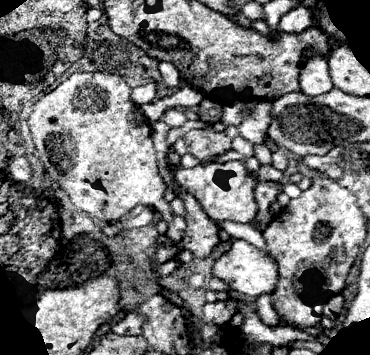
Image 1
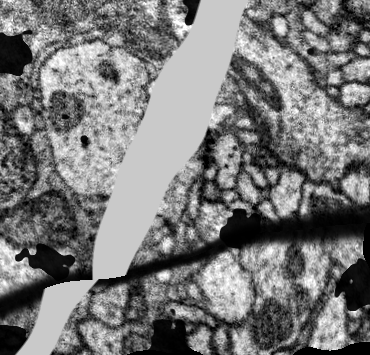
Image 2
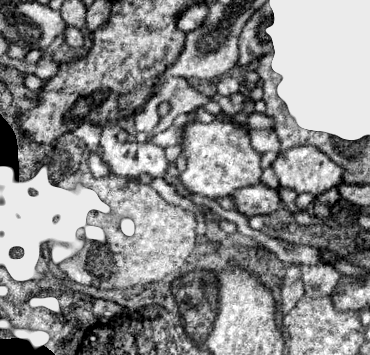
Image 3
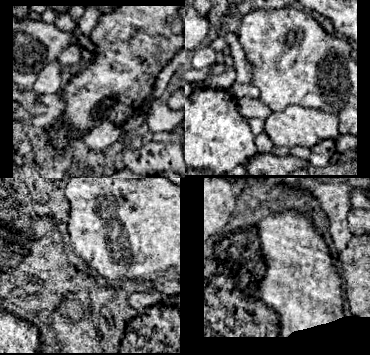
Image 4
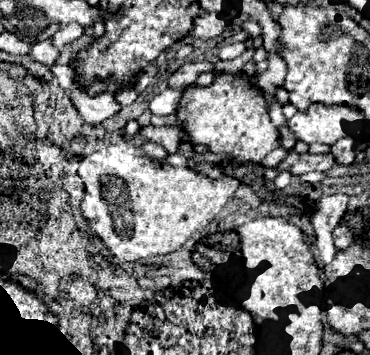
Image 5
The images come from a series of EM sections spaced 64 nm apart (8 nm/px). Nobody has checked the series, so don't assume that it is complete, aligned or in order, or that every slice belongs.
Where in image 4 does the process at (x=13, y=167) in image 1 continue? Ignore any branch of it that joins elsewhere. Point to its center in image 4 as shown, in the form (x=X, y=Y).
(x=141, y=301)

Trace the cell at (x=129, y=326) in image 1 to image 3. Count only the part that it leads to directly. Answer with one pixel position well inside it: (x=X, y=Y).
(x=293, y=286)

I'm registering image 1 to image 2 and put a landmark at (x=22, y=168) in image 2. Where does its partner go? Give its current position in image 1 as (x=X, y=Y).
(x=45, y=218)

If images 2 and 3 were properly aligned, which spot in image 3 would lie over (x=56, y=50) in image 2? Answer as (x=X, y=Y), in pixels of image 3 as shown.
(x=45, y=257)

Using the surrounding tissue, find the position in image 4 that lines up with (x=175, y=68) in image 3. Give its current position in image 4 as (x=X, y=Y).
(x=177, y=61)

